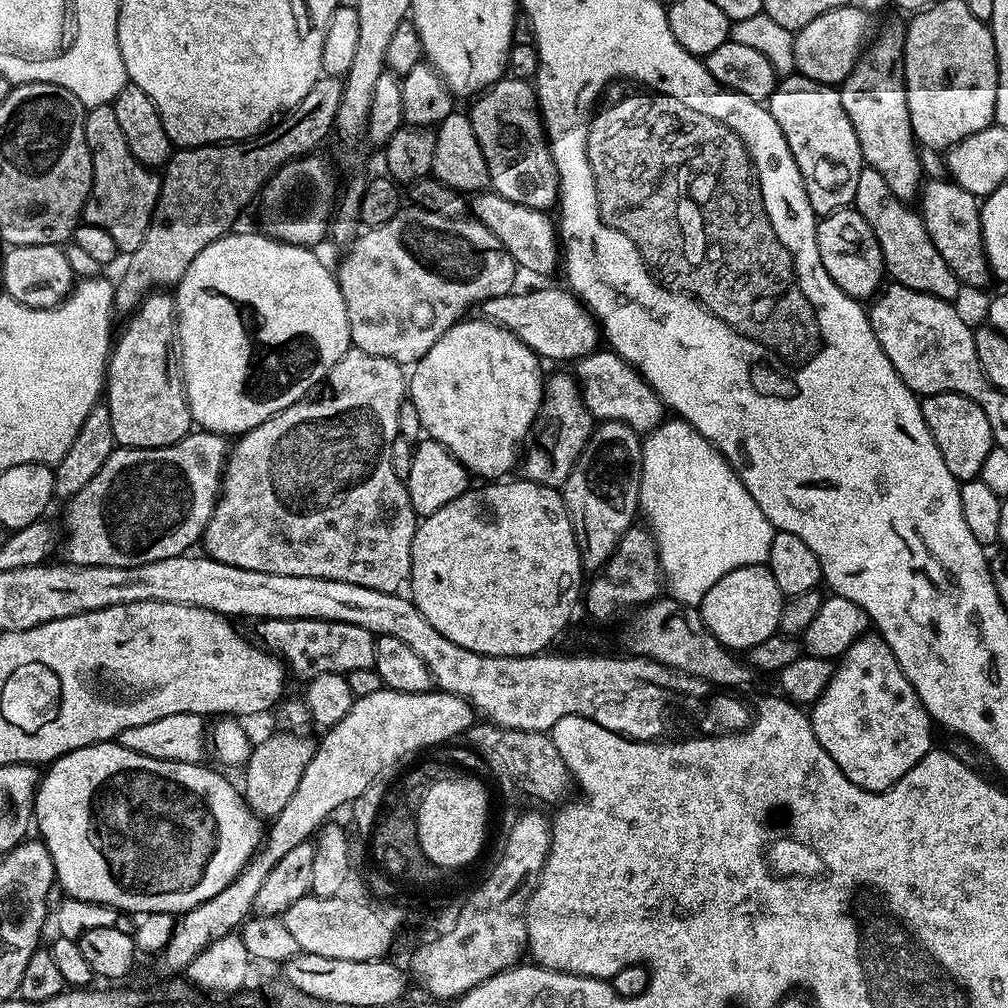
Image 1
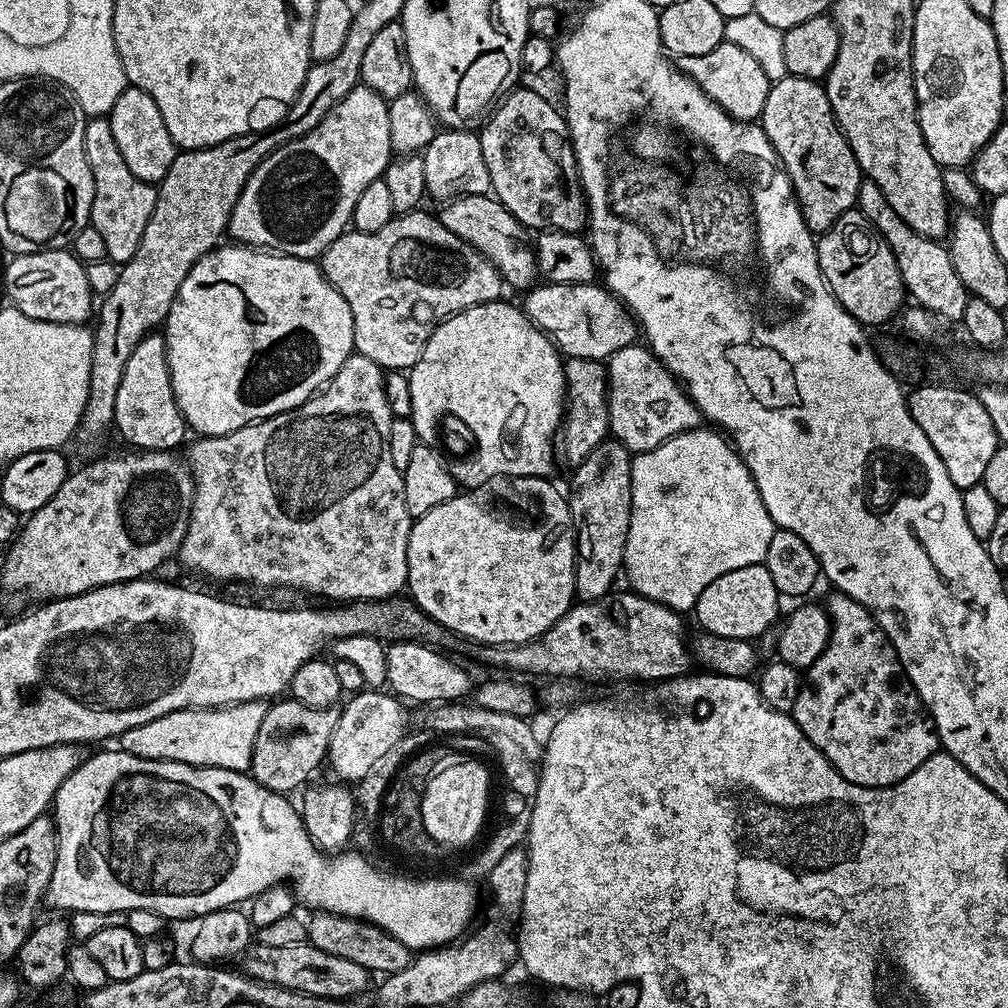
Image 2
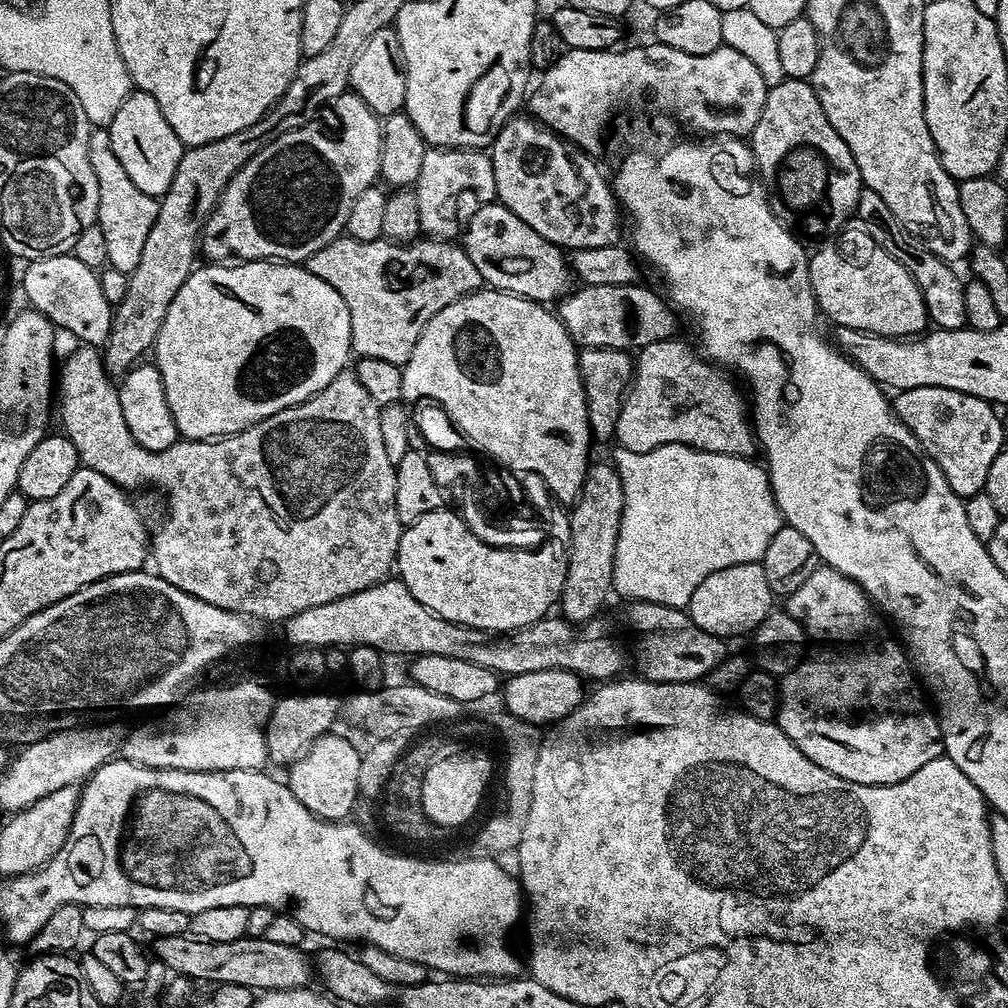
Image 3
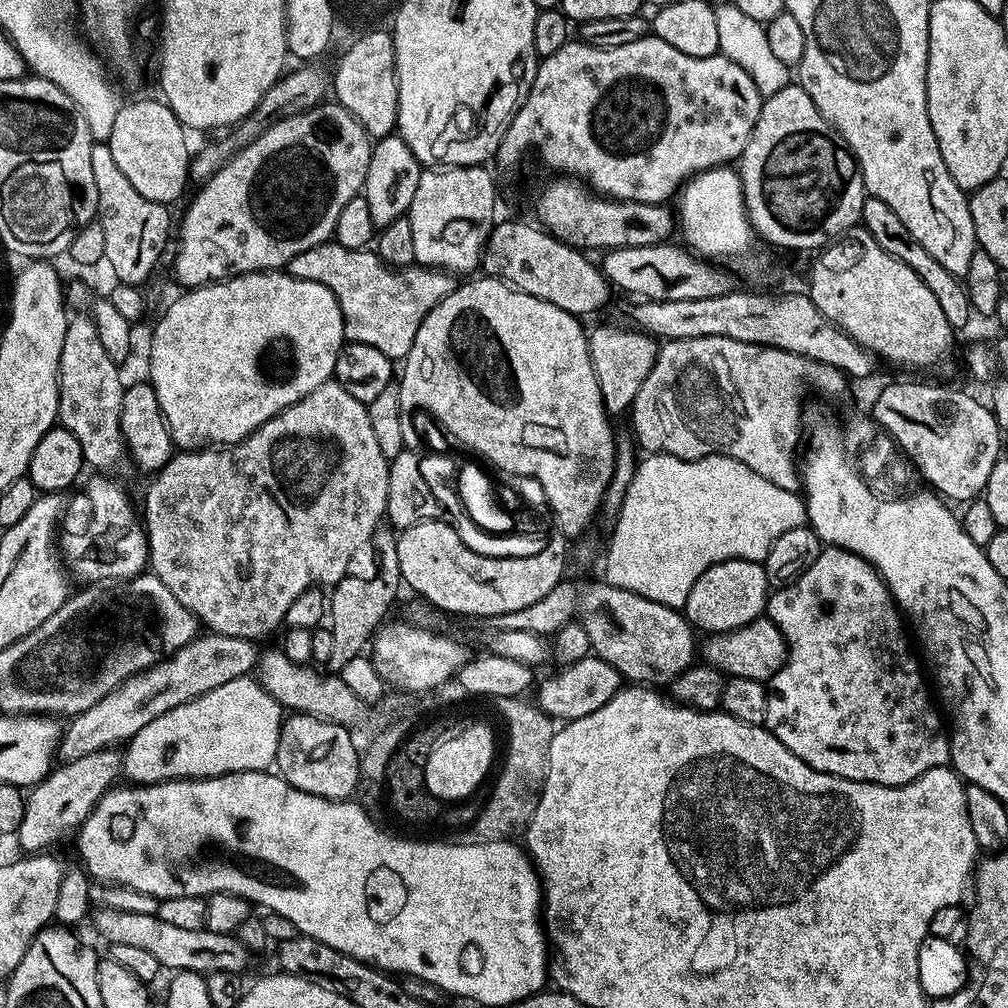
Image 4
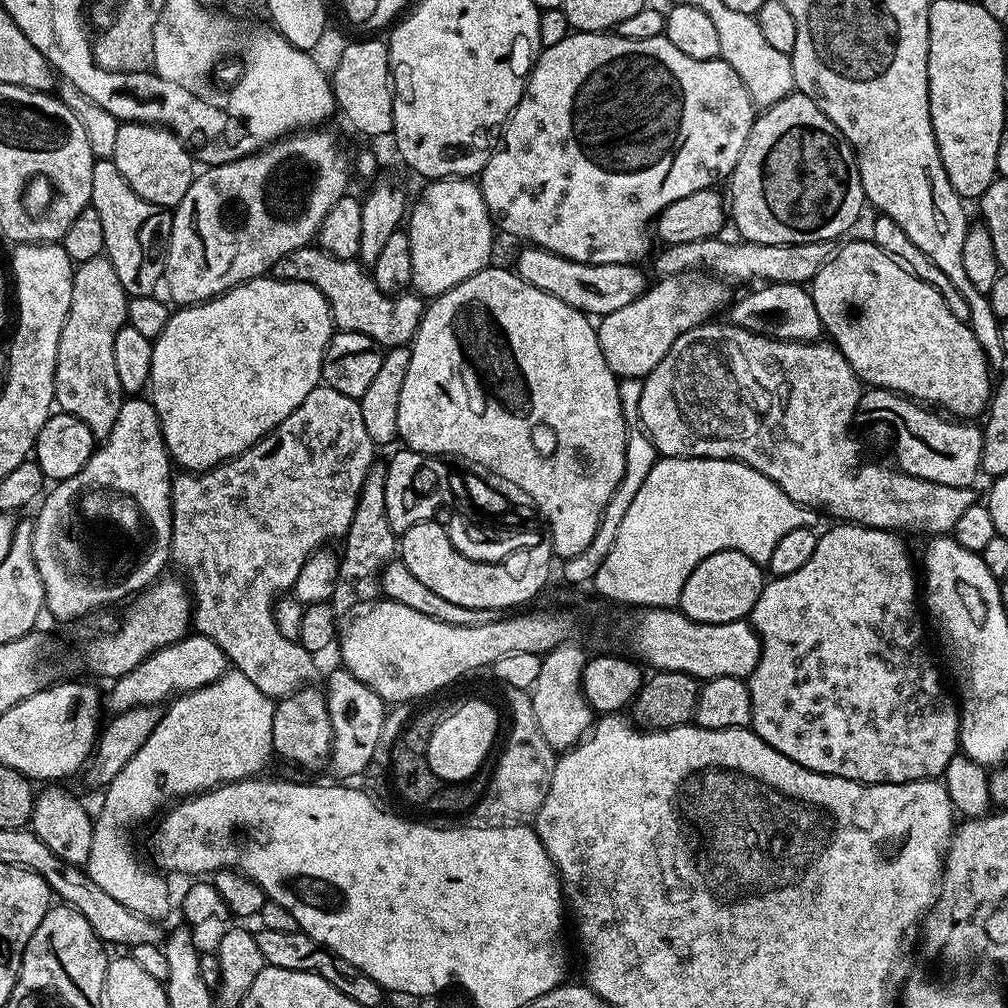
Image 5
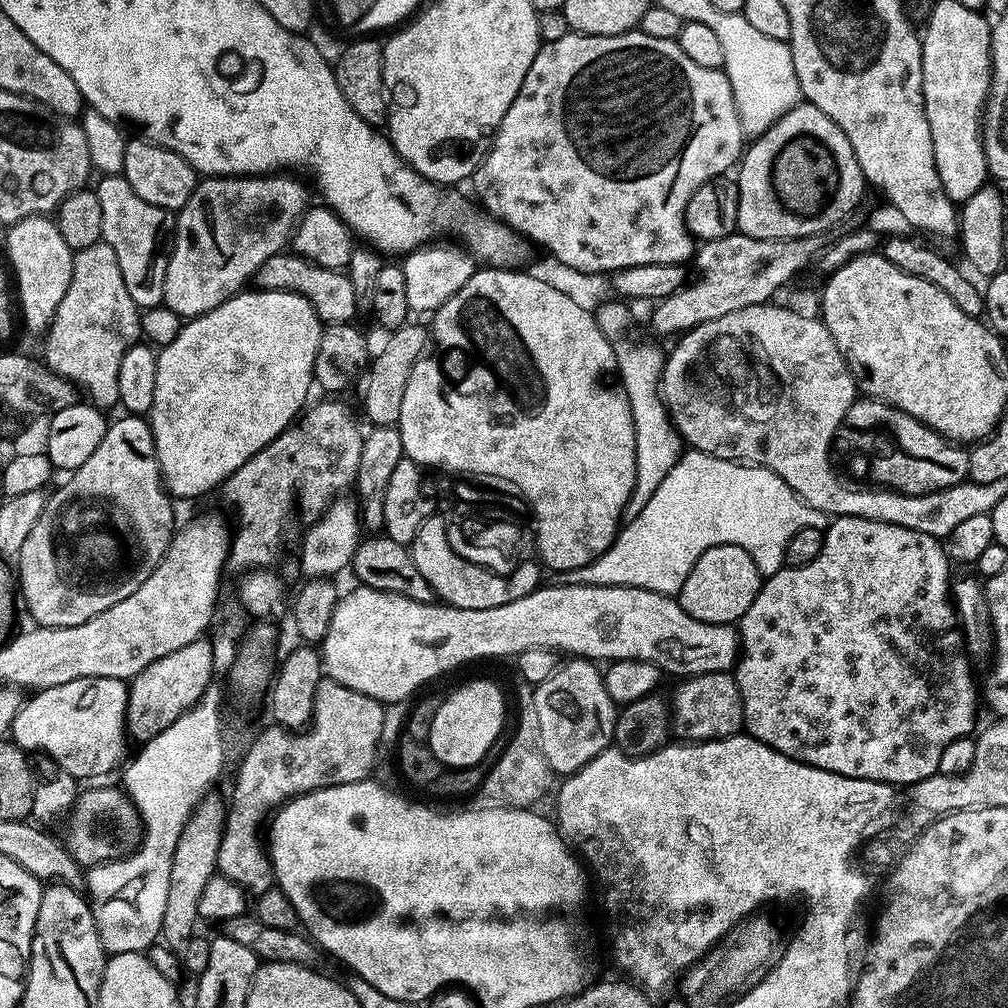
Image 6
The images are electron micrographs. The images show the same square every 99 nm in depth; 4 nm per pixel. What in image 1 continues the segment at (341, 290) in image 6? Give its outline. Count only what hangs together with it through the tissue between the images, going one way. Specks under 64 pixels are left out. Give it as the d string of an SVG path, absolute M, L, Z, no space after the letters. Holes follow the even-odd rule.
M404 206L390 222L361 231L340 260L334 275L346 302L351 347L390 358L401 366L415 365L450 330L460 323L467 308L475 309L490 298L507 296L517 287L514 258L482 221L434 214L425 208Z

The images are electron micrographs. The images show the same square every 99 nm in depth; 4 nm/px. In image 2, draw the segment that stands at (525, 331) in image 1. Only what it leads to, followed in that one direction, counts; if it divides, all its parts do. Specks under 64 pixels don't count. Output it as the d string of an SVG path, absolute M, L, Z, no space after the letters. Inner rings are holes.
M537 283L527 289L522 311L534 327L547 334L565 357L607 361L609 356L637 343L638 325L631 312L613 292L599 283Z

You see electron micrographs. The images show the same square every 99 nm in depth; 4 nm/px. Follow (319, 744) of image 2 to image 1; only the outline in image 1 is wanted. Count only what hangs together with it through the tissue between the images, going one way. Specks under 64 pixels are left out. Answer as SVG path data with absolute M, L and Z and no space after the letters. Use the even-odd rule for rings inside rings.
M276 730L273 736L266 737L260 745L257 743L253 747L247 763L242 768L244 772L242 795L257 817L275 818L282 810L282 806L290 802L294 790L298 790L298 782L302 782L302 774L316 752L314 740L304 735L308 734Z

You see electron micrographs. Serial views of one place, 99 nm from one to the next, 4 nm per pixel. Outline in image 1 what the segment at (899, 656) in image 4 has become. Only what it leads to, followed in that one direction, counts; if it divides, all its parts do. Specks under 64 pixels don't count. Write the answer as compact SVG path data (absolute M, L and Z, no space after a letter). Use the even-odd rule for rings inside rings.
M879 634L859 636L844 651L844 655L839 657L824 693L811 705L810 719L814 738L818 738L822 750L826 750L830 758L834 758L834 762L842 770L842 774L850 778L850 782L868 792L884 792L887 788L893 788L934 748L934 721L924 709L924 703L906 678L902 666L898 666L898 658L894 658L890 646Z

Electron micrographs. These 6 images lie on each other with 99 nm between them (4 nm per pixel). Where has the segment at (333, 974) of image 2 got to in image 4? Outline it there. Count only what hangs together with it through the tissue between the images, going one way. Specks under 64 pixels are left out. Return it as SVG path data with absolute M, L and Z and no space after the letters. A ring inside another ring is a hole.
M103 907L91 913L90 924L92 920L97 934L105 940L105 945L134 946L137 950L146 950L151 956L158 958L161 969L201 974L218 970L243 973L248 964L250 950L240 940L239 935L218 934L205 927L186 930L173 926L170 922L162 922L156 912L127 912L121 908Z

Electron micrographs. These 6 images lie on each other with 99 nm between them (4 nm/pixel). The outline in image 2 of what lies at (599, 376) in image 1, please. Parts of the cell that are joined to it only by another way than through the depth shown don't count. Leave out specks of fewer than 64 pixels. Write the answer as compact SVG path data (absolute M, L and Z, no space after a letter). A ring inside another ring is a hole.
M637 342L618 350L606 361L608 373L608 430L629 452L653 452L671 436L701 427L702 417L696 403L688 397L684 385L673 376L670 369L652 353L651 348Z

